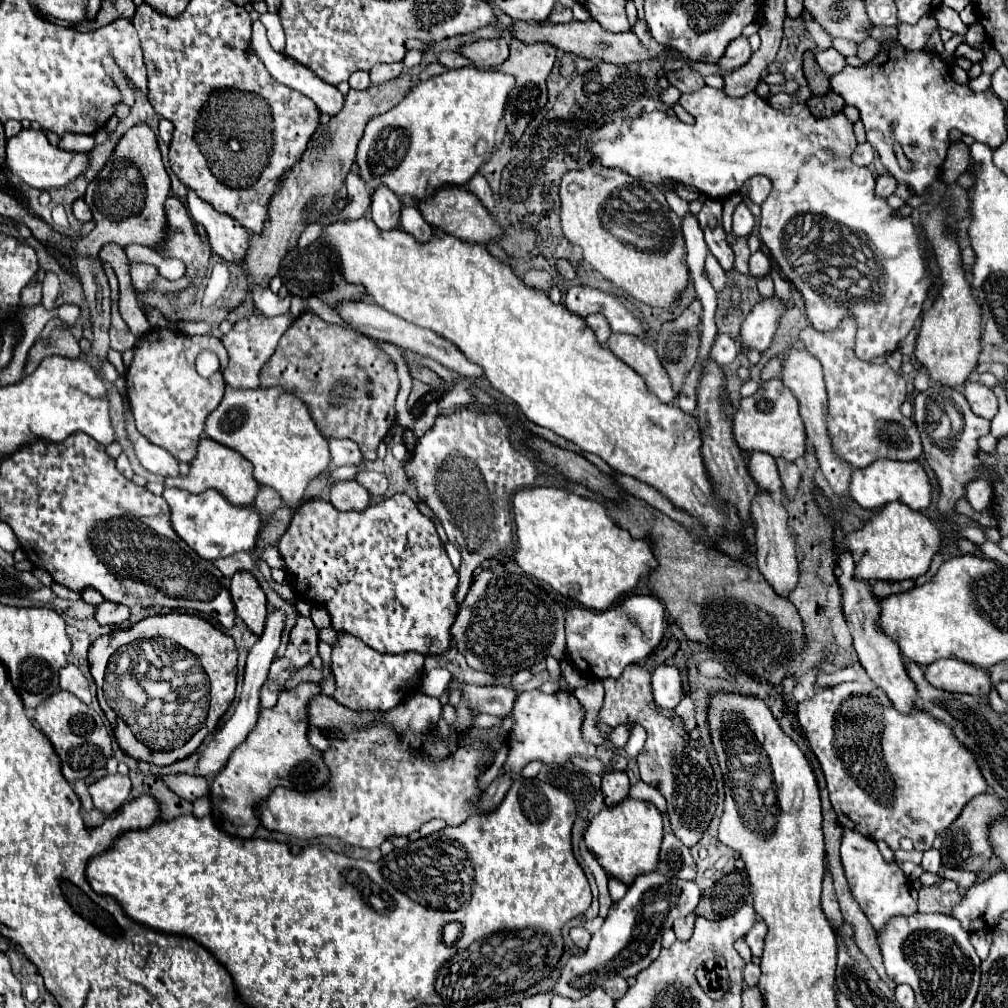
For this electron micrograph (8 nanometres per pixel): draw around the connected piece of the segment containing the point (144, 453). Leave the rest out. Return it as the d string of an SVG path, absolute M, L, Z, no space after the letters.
M125 414L125 424L127 424L127 432L129 432L129 438L135 446L139 462L153 474L177 478L179 476L179 462L167 450L163 450L161 446L151 444L145 436L141 436L129 414Z

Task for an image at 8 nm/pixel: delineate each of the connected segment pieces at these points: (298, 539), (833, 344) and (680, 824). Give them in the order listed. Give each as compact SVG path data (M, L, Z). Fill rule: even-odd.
M395 494L363 512L339 512L323 498L305 500L295 510L287 532L279 538L277 550L297 598L309 604L313 598L315 606L323 606L337 632L347 632L381 654L419 652L427 656L441 654L451 646L449 630L459 610L455 602L459 578L433 522L419 512L409 496Z
M849 314L831 332L817 332L807 326L799 332L805 350L823 364L827 394L829 394L829 436L835 454L845 458L855 468L865 468L875 460L917 460L921 450L919 432L911 418L901 416L899 408L905 402L905 380L893 374L883 364L867 364L855 356L857 320Z
M629 664L623 674L615 678L603 678L605 702L597 714L597 724L607 724L611 728L623 722L639 722L647 730L647 750L637 758L641 780L663 794L667 800L667 816L673 834L693 848L711 824L717 808L717 780L705 750L701 744L693 744L691 736L683 724L683 718L675 710L657 710L651 694L651 672L639 664Z

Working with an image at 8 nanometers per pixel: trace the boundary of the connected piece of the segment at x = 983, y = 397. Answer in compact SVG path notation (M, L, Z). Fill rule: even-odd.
M967 382L963 386L963 396L977 416L991 420L997 414L997 396L987 386L979 382Z

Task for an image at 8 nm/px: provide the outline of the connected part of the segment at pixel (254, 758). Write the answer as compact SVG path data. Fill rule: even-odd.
M301 684L293 690L283 690L273 708L261 710L249 738L237 746L225 768L211 782L211 816L219 828L233 836L251 838L257 828L243 828L243 822L255 820L253 806L265 800L273 788L283 786L297 792L315 792L329 782L329 768L323 760L323 752L313 748L307 740L307 708L315 696L321 696L319 684Z

